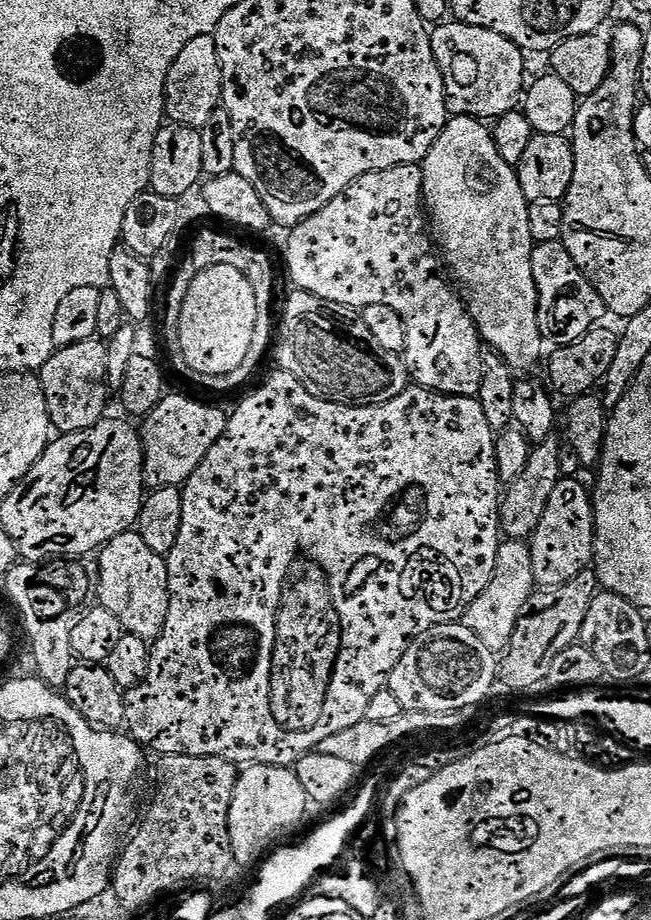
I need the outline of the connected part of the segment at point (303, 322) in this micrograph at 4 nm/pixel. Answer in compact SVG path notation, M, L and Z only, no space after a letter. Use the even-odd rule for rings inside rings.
M292 290L278 316L274 356L279 371L294 374L314 398L346 406L374 406L398 398L410 386L408 367L397 353L382 350L353 309Z

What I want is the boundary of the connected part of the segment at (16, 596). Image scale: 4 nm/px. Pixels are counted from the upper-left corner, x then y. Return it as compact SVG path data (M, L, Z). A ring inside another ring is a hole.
M67 559L55 562L20 562L8 572L3 573L4 588L24 623L24 632L28 635L28 644L32 647L32 656L36 659L39 679L49 686L63 686L72 669L74 657L68 647L69 621L64 621L68 604L80 600L80 592L72 588L76 584L76 572Z

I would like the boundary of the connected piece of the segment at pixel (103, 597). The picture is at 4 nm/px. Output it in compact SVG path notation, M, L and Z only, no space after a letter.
M133 530L118 534L109 544L99 549L100 556L100 585L97 586L96 592L100 595L98 600L99 607L110 610L114 618L118 618L121 629L127 635L137 636L149 642L159 636L160 631L164 628L166 614L168 613L168 561L163 556L154 554L146 542L142 542L139 531Z

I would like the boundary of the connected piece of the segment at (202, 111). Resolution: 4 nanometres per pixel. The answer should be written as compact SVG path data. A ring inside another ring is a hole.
M199 36L186 46L168 71L166 86L164 87L164 114L171 123L181 124L187 128L204 130L212 120L216 108L221 107L224 86L220 82L220 63L218 50L212 36Z

